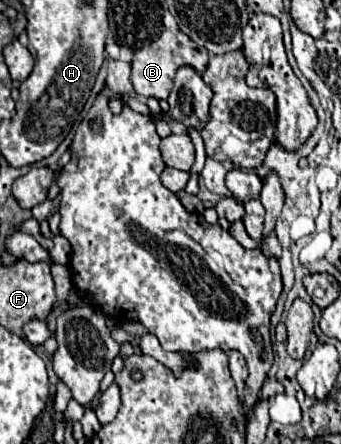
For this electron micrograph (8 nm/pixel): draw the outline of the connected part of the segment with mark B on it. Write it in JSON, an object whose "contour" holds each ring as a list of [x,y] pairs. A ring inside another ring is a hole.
{"contour":[[[165,30],[153,44],[137,50],[131,62],[131,84],[139,96],[153,96],[153,98],[167,98],[173,88],[173,76],[179,66],[195,66],[195,70],[203,72],[209,62],[207,50],[201,50],[191,42],[183,32],[169,32]]]}

